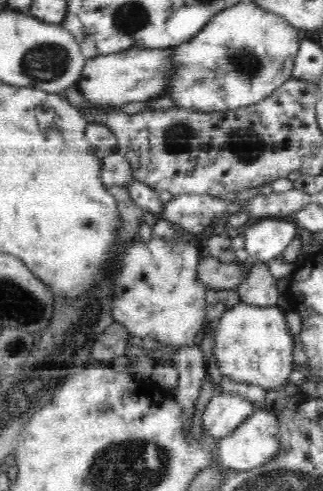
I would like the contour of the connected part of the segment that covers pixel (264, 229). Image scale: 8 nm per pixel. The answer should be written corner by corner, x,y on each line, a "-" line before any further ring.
265,218
254,220
250,227
244,229
244,249
252,260
268,264
272,259
281,257
286,247
297,239
298,227
288,219

